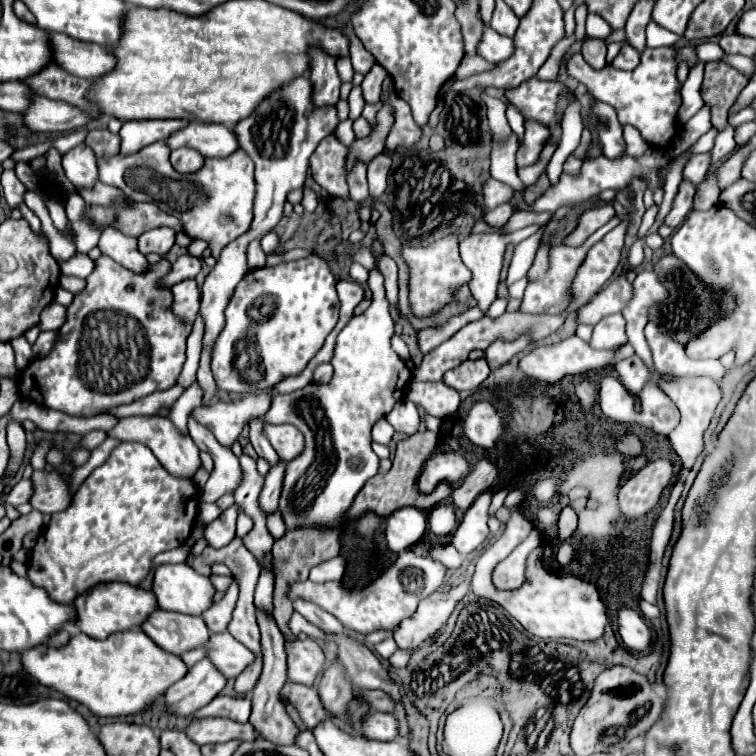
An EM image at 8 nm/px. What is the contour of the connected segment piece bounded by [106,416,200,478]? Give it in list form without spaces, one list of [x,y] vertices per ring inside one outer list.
[[[128,416],[128,418],[120,418],[118,424],[112,430],[108,430],[106,434],[108,434],[108,438],[114,438],[118,442],[140,442],[140,444],[148,446],[154,452],[154,456],[160,460],[160,464],[168,472],[174,472],[176,476],[192,478],[196,468],[200,466],[196,444],[192,444],[192,440],[188,436],[180,436],[178,430],[174,430],[170,420],[166,420],[164,416]]]

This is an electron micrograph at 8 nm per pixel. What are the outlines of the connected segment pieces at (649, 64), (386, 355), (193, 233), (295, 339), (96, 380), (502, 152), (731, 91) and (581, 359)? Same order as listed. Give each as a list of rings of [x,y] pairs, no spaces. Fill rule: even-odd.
[[[644,48],[640,66],[632,72],[616,70],[606,66],[604,70],[592,70],[580,52],[572,54],[566,60],[568,76],[576,78],[578,82],[586,84],[592,96],[600,102],[610,104],[618,112],[620,124],[630,124],[640,130],[642,138],[648,144],[662,146],[662,140],[672,140],[680,130],[676,126],[676,112],[680,108],[680,94],[678,94],[678,80],[676,80],[676,62],[674,62],[674,48]]]
[[[370,270],[368,288],[372,292],[370,308],[354,316],[338,334],[332,382],[324,386],[308,384],[292,394],[276,394],[272,396],[270,410],[264,414],[268,424],[294,424],[306,438],[304,452],[288,464],[278,506],[288,530],[300,526],[340,526],[358,490],[378,472],[378,456],[370,448],[372,424],[384,418],[392,404],[402,400],[408,390],[410,372],[390,346],[394,322],[384,296],[384,278],[378,270]]]
[[[160,140],[160,142],[144,146],[140,152],[136,152],[132,156],[114,156],[112,160],[98,160],[100,182],[120,188],[134,202],[152,202],[152,204],[160,206],[160,210],[176,216],[182,222],[184,232],[190,238],[202,238],[208,242],[212,246],[212,256],[218,259],[222,248],[228,246],[232,240],[236,240],[240,234],[244,234],[248,230],[248,224],[252,222],[252,200],[256,194],[254,164],[244,150],[236,150],[226,160],[206,158],[206,162],[200,170],[196,170],[194,174],[182,174],[172,168],[168,156],[170,156],[170,148],[164,140]]]
[[[316,254],[292,262],[282,262],[276,266],[250,270],[236,286],[224,310],[226,324],[212,348],[210,368],[218,388],[234,394],[256,394],[274,388],[286,376],[302,372],[306,364],[318,354],[330,330],[336,326],[338,306],[340,304],[336,294],[336,276],[330,270],[330,264]]]
[[[100,256],[94,262],[92,274],[86,278],[86,288],[74,294],[72,304],[66,308],[66,322],[58,330],[52,352],[44,358],[34,358],[20,372],[20,394],[44,408],[60,410],[76,418],[92,418],[106,414],[110,408],[136,402],[156,390],[172,388],[186,362],[186,340],[192,334],[192,324],[172,312],[172,290],[160,284],[170,270],[172,264],[166,258],[138,274],[108,256]]]
[[[514,134],[504,144],[498,144],[492,140],[490,176],[508,184],[514,190],[520,190],[522,182],[516,174],[516,150],[518,150],[518,142],[516,142]]]
[[[726,62],[706,64],[700,94],[702,94],[702,100],[710,104],[714,112],[712,124],[718,130],[724,130],[728,108],[734,104],[734,100],[738,98],[738,94],[746,84],[748,84],[748,78],[744,78],[736,68],[728,66]]]
[[[570,336],[570,338],[566,338],[566,340],[558,342],[558,344],[538,346],[532,352],[524,354],[524,358],[520,358],[520,362],[518,362],[518,368],[528,378],[536,378],[536,380],[544,380],[544,382],[558,382],[566,374],[582,374],[582,372],[606,368],[606,366],[610,366],[614,362],[616,354],[618,354],[618,348],[594,350],[584,340],[580,340],[578,336]]]

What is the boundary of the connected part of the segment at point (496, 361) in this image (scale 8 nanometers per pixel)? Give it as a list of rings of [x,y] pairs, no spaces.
[[[520,336],[514,342],[494,342],[492,346],[488,346],[488,350],[484,352],[484,358],[490,366],[490,370],[498,370],[500,366],[504,366],[516,352],[526,350],[526,346],[530,344],[528,336]]]

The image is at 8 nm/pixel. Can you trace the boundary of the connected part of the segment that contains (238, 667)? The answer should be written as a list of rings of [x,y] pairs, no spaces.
[[[230,632],[212,634],[208,646],[210,646],[208,658],[228,678],[240,676],[244,668],[248,668],[256,660],[256,654],[248,650],[244,644],[240,644]]]

